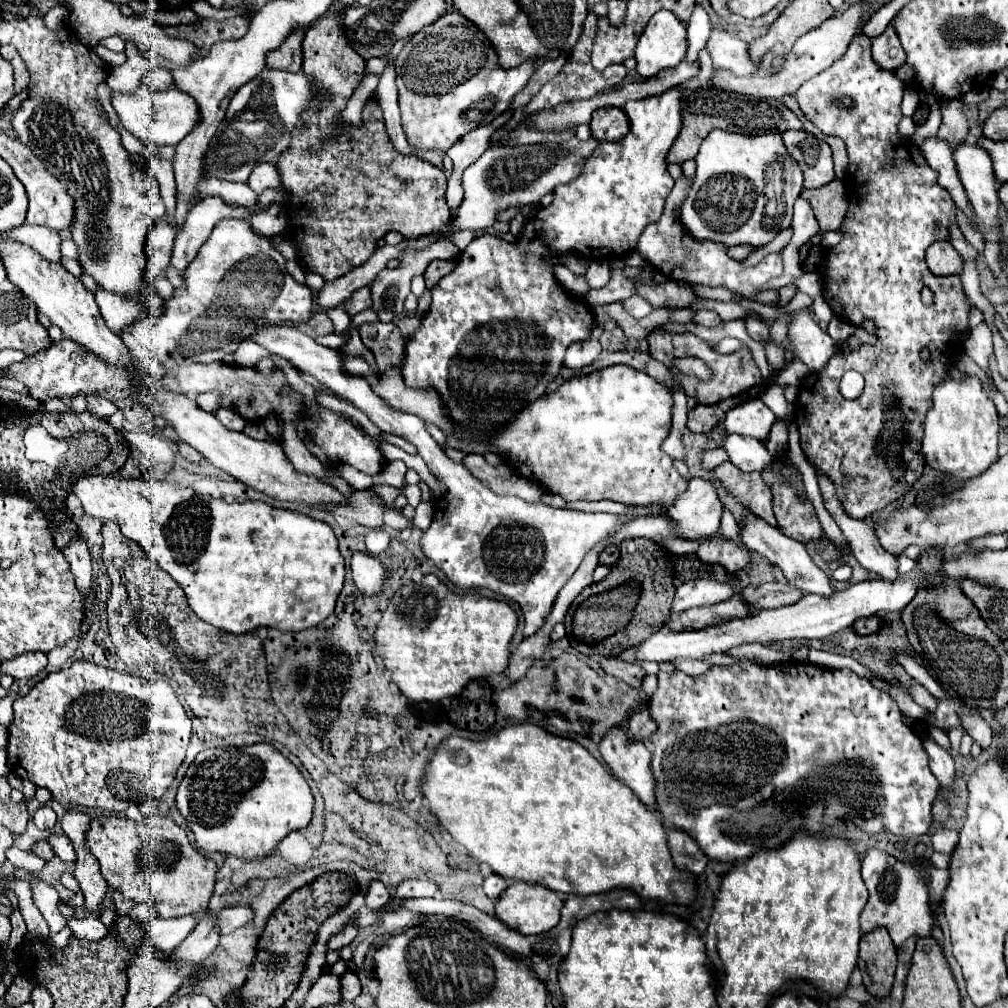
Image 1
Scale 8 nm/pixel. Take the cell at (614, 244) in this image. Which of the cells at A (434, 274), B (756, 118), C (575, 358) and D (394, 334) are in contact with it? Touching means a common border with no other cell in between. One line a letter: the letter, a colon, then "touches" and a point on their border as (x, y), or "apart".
A: touches (446, 273)
B: touches (679, 130)
C: touches (578, 342)
D: touches (404, 354)

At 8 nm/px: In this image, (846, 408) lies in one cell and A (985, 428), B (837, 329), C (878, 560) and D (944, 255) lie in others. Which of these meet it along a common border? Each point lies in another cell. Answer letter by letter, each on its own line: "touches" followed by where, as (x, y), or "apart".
A: touches (924, 421)
B: touches (845, 320)
C: touches (839, 499)
D: touches (927, 264)

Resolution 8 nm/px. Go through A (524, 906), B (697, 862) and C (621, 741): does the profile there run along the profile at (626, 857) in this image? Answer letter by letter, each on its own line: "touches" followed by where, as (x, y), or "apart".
A: touches (539, 883)
B: touches (672, 857)
C: touches (625, 784)

